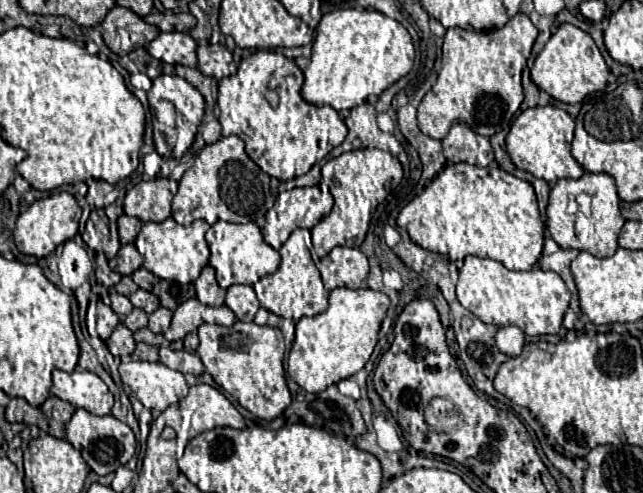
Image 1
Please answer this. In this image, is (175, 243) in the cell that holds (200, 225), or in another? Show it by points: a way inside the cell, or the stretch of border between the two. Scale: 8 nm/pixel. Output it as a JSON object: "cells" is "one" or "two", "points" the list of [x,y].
{"cells":"one","points":[[184,242]]}

